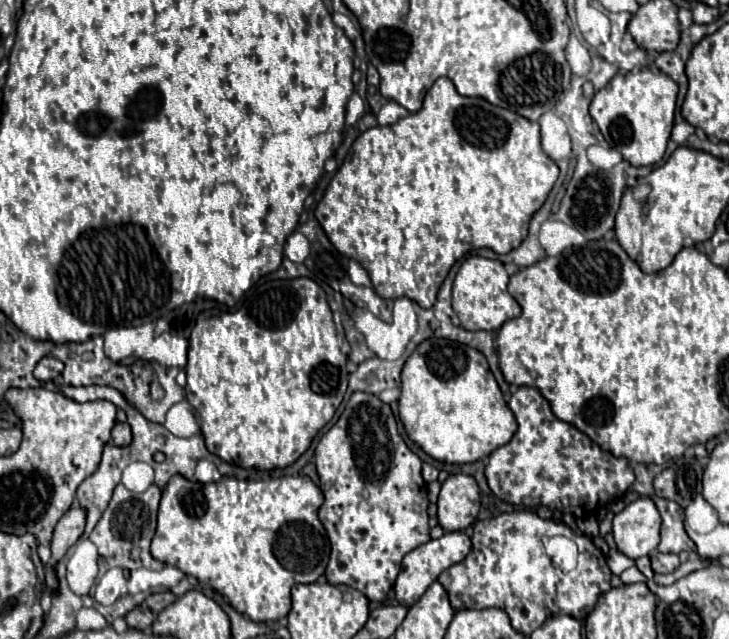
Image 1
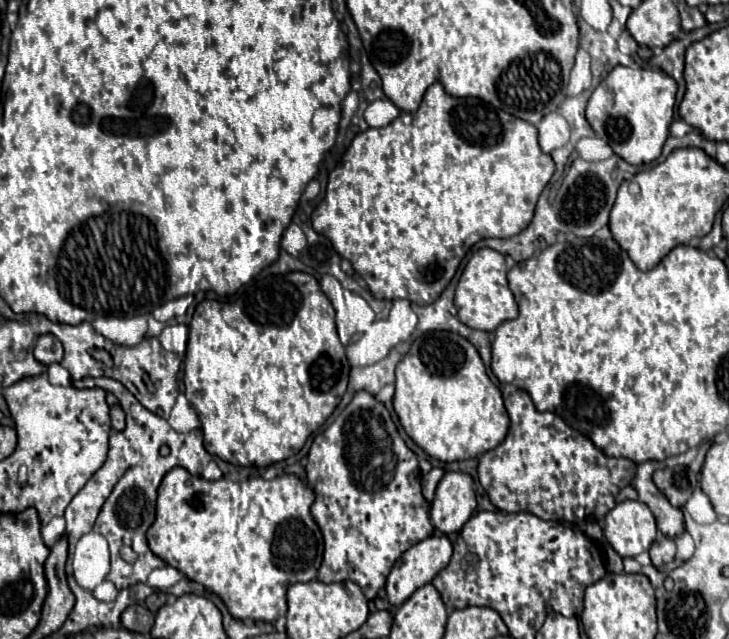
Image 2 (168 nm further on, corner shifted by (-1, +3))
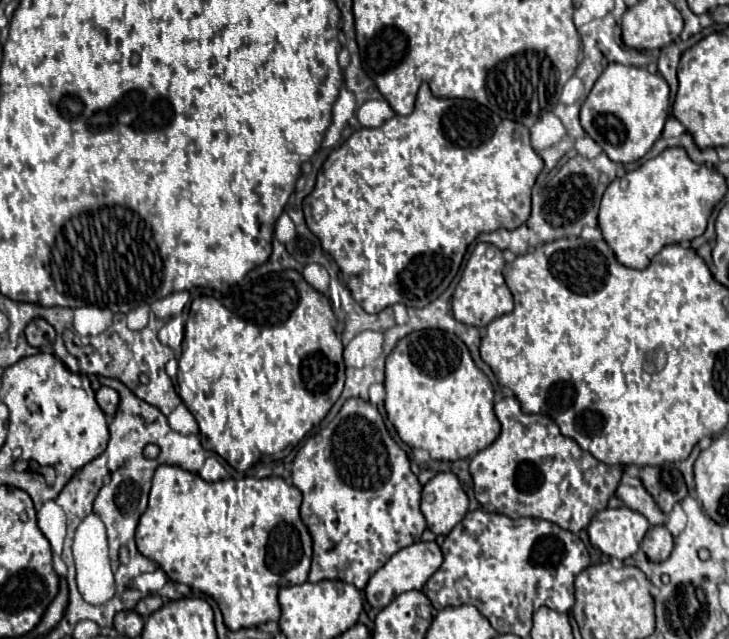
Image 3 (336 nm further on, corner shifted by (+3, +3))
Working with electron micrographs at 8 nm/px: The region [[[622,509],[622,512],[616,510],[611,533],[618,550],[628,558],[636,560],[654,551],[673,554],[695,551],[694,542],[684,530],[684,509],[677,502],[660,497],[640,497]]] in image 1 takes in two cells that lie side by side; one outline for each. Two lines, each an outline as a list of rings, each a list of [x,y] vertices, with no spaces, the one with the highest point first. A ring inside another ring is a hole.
[[[640,497],[631,504],[622,506],[622,509],[622,512],[616,510],[611,530],[618,550],[633,560],[642,556],[649,556],[649,554],[657,551],[662,520],[656,505],[654,505],[653,498]]]
[[[654,497],[653,502],[662,520],[657,551],[673,554],[695,551],[694,542],[684,530],[684,509],[677,502],[660,497]]]

